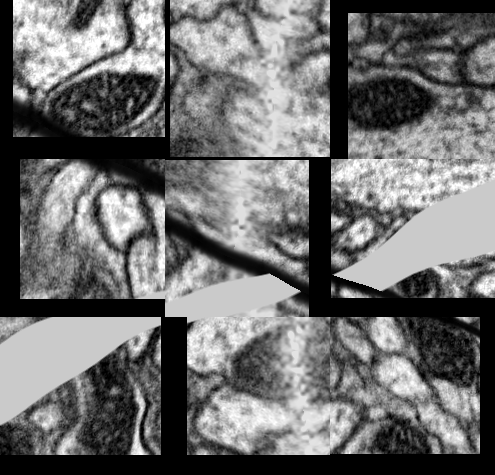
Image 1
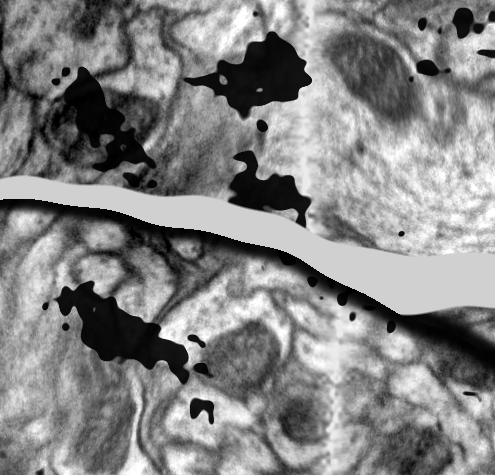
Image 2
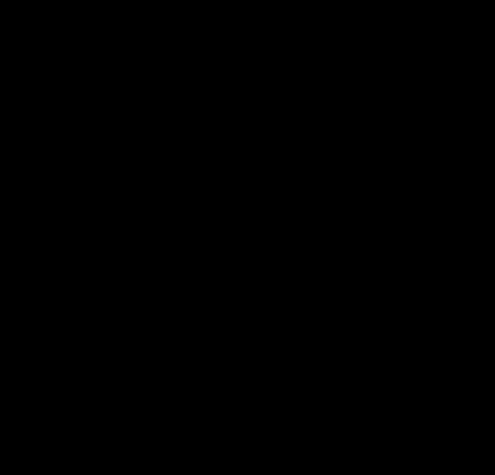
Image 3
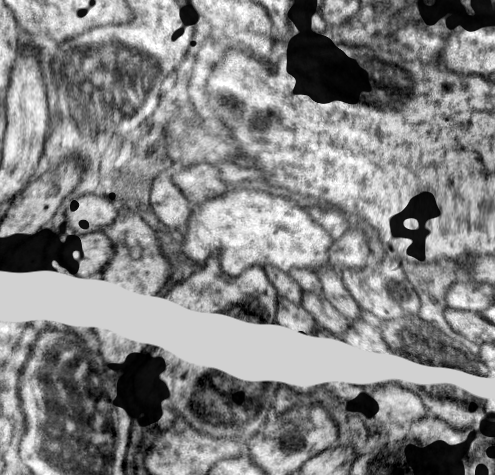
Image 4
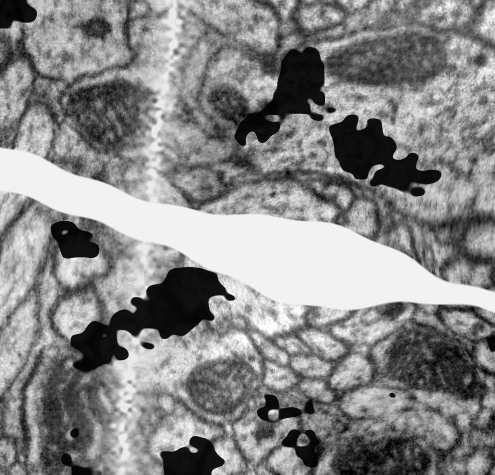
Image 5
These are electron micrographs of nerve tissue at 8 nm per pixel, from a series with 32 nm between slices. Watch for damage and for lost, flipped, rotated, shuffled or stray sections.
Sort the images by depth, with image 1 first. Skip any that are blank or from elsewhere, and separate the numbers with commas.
1, 2, 4, 5

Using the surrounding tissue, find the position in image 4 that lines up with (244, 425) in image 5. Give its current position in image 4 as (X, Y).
(263, 441)

